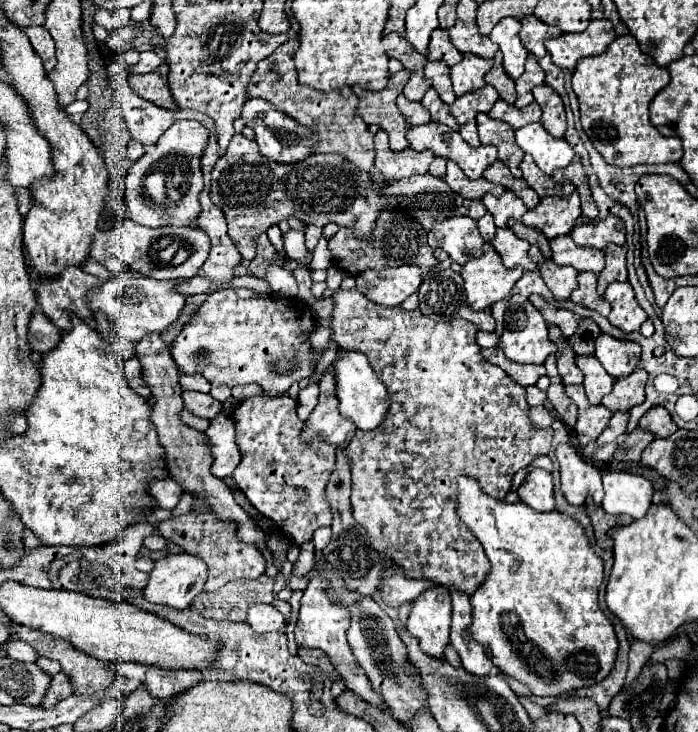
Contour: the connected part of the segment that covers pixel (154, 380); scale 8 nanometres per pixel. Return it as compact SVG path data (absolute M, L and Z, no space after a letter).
M146 336L144 340L136 342L136 354L140 356L140 362L144 364L144 380L148 380L152 388L152 398L154 398L154 412L152 412L152 422L158 432L158 442L166 450L166 462L170 476L182 486L182 490L190 492L194 498L206 500L210 504L210 510L220 514L222 520L232 520L238 526L238 538L246 544L254 546L266 546L266 534L256 526L256 522L234 502L234 496L230 488L216 476L212 476L210 466L212 466L212 454L210 446L206 442L206 436L202 432L196 432L194 428L188 428L186 424L180 422L178 412L184 408L182 404L182 388L178 384L178 368L176 362L172 360L170 348L162 342L160 336Z

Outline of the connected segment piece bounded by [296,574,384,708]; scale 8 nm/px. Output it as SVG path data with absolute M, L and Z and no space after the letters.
M312 574L312 580L310 580L310 584L304 590L304 596L302 596L300 616L298 616L298 622L296 622L296 642L304 644L308 648L320 648L320 650L324 650L326 656L332 660L332 666L336 668L336 672L346 682L348 690L352 690L360 698L368 700L370 704L376 704L376 706L384 708L384 702L372 690L366 672L358 666L358 660L354 658L354 654L352 654L352 650L348 646L346 630L350 628L350 612L348 612L348 608L340 600L338 600L338 604L334 604L332 598L326 594L326 588L328 588L328 582L322 576Z

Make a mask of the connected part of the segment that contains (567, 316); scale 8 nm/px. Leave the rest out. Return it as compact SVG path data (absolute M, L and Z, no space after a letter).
M532 294L532 296L530 296L530 302L542 312L542 316L546 318L546 322L548 322L548 324L556 324L566 338L576 332L580 318L578 318L574 312L570 312L570 310L566 310L566 308L554 308L552 304L548 304L548 302L546 302L542 296L538 296L538 294Z

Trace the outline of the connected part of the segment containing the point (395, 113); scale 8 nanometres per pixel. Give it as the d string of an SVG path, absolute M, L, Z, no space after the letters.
M400 70L398 74L392 74L388 80L388 86L380 92L364 90L360 86L352 88L356 96L360 98L358 112L366 124L378 124L382 130L388 132L390 136L390 150L400 152L406 150L410 144L406 140L408 124L402 116L402 112L396 106L396 98L402 94L404 84L408 82L410 72Z

